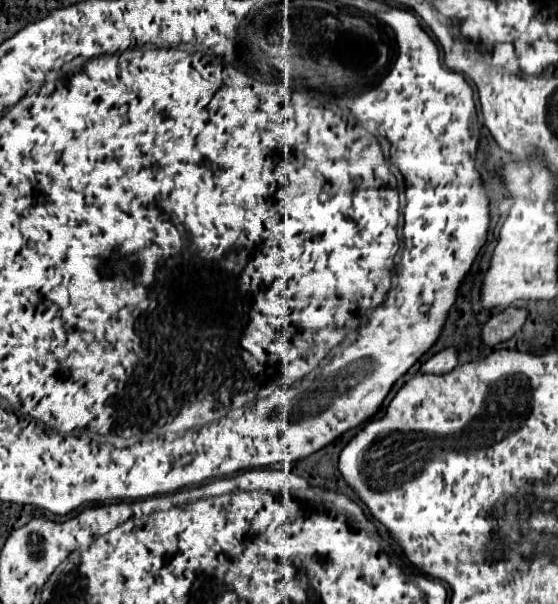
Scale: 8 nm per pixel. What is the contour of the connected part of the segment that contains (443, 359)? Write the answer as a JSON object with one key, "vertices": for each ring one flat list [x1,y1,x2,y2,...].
{"vertices":[[444,349,440,353,436,353,434,357,430,357,422,367,420,373,426,375,444,375,448,371,452,371,456,367,456,349]]}

